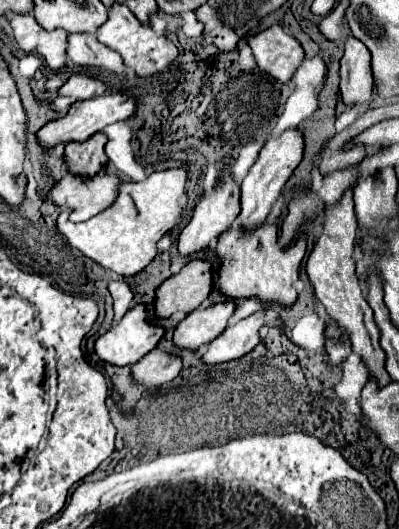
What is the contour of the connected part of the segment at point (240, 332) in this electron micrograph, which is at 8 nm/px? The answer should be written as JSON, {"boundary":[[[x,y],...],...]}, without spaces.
{"boundary":[[[256,311],[250,317],[238,321],[232,327],[226,327],[222,335],[218,335],[202,353],[202,363],[204,365],[216,365],[216,363],[228,363],[234,359],[244,357],[250,353],[260,337],[258,331],[264,321],[264,311]]]}

